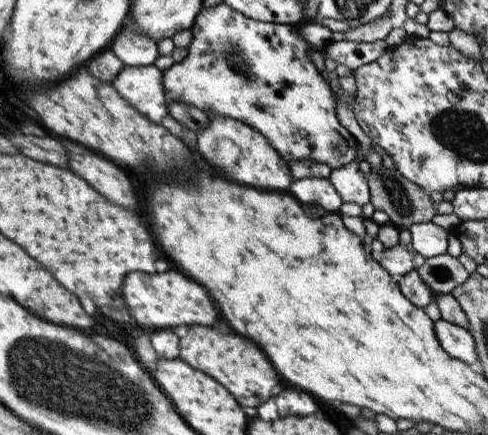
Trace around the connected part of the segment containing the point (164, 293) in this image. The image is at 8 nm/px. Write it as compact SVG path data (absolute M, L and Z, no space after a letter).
M128 273L122 283L122 295L132 319L141 326L156 329L170 329L177 325L208 325L212 327L220 321L216 307L206 293L206 289L180 273Z

